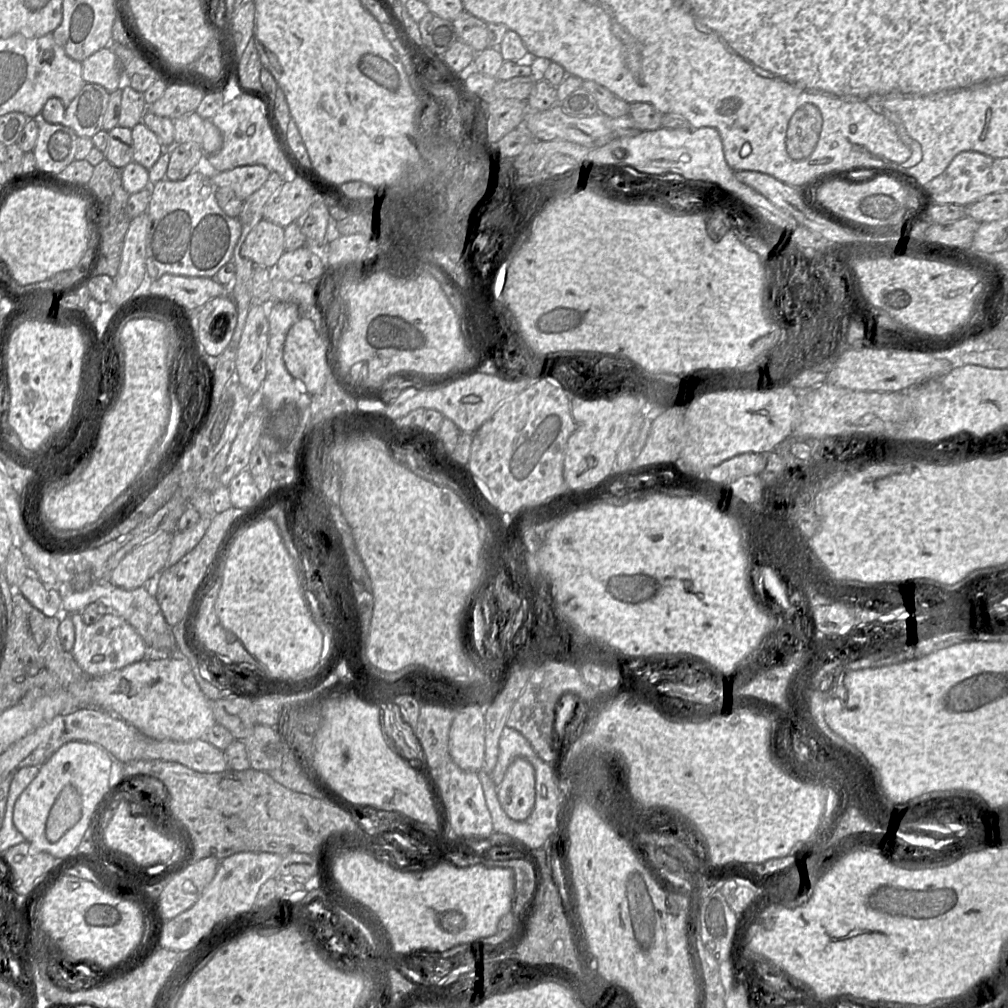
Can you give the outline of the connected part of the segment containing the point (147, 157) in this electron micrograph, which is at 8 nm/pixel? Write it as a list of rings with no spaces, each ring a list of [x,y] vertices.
[[[140,122],[131,129],[133,140],[133,161],[150,169],[165,147],[159,141],[156,134],[144,123]]]

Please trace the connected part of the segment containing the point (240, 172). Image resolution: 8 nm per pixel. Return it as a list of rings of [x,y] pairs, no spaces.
[[[245,165],[223,172],[210,171],[210,181],[218,188],[230,188],[244,201],[266,182],[270,172],[263,165]]]

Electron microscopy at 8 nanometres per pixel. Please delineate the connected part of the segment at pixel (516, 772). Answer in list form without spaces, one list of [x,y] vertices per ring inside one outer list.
[[[516,758],[508,766],[497,796],[504,812],[515,821],[525,820],[535,804],[535,772],[529,761]]]

